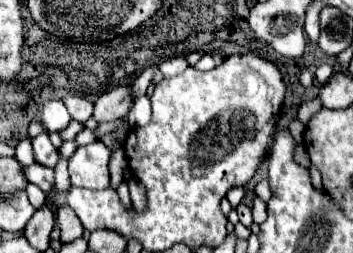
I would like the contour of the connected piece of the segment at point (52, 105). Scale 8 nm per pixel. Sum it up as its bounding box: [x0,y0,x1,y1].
[40,100,72,132]

